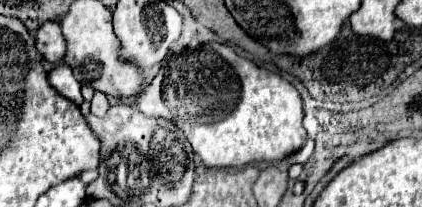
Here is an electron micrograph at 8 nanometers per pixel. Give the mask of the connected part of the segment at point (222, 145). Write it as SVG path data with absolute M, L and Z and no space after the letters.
M205 43L193 53L169 57L157 77L137 97L137 109L149 117L161 117L177 125L207 169L245 167L251 163L279 163L297 153L307 139L301 125L303 107L297 89L275 73L267 73L253 61L239 57L229 45Z

